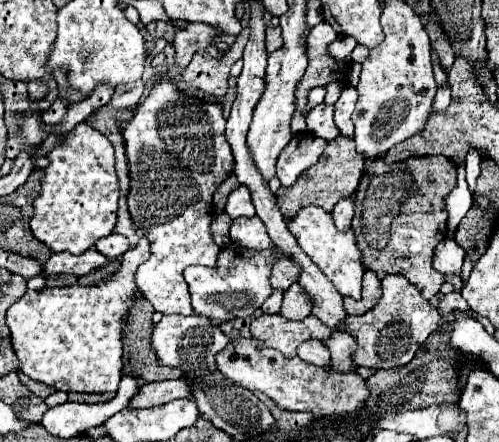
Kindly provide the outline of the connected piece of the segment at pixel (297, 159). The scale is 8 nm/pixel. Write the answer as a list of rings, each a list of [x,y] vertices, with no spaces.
[[[310,133],[294,135],[288,146],[280,153],[276,163],[276,175],[282,181],[282,185],[286,187],[292,185],[300,173],[315,165],[324,147],[326,147],[326,141],[316,139]]]

